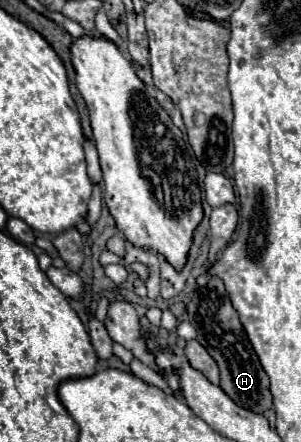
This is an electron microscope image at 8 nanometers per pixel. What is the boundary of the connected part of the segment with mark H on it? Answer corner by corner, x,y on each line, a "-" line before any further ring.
211,278
205,288
199,288
191,302
187,304
187,318
197,330
199,344
215,358
221,372
221,388
223,392
241,408
263,414
271,408
271,392
269,378
261,368
255,350
251,348
247,334
239,322
239,314
235,314
231,300
227,298
227,290
221,278

